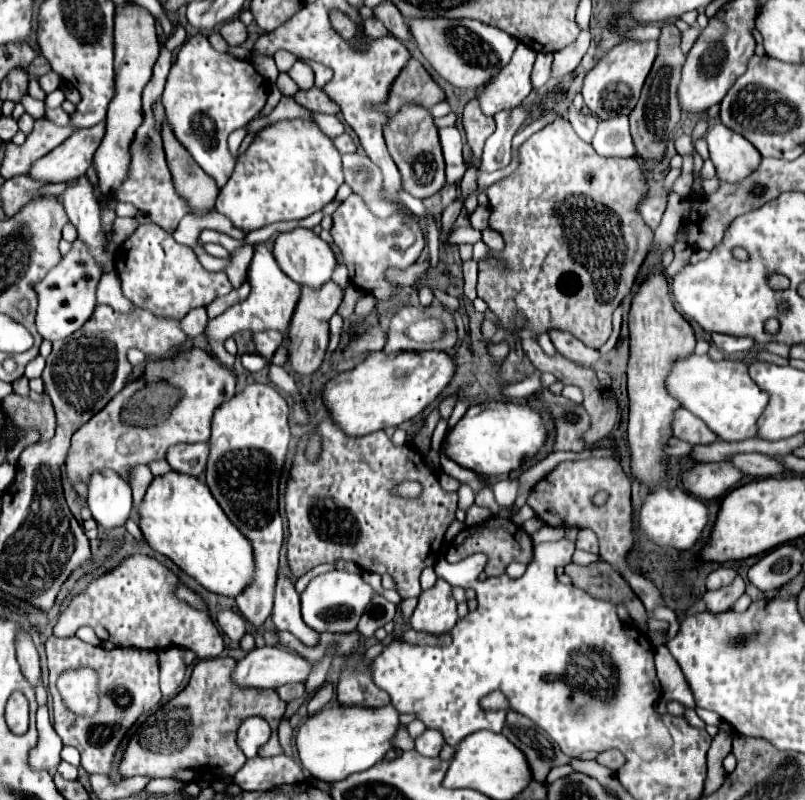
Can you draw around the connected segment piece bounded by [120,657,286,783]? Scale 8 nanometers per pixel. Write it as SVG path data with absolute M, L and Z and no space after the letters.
M232 657L202 659L192 671L188 687L152 713L140 733L130 739L120 763L120 773L126 777L172 777L188 783L214 783L218 777L236 775L236 771L244 765L244 753L236 745L236 731L240 723L252 715L266 719L272 729L268 743L258 751L260 757L280 755L282 747L278 743L278 723L284 715L286 703L274 689L242 689L242 685L234 685L234 665L236 659Z

